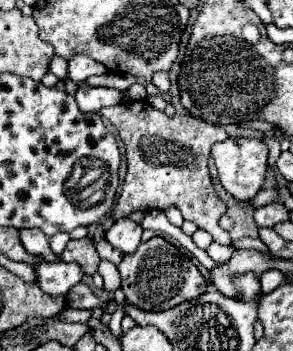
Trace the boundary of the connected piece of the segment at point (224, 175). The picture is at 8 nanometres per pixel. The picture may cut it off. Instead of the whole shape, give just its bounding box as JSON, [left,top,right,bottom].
[212,137,268,201]

